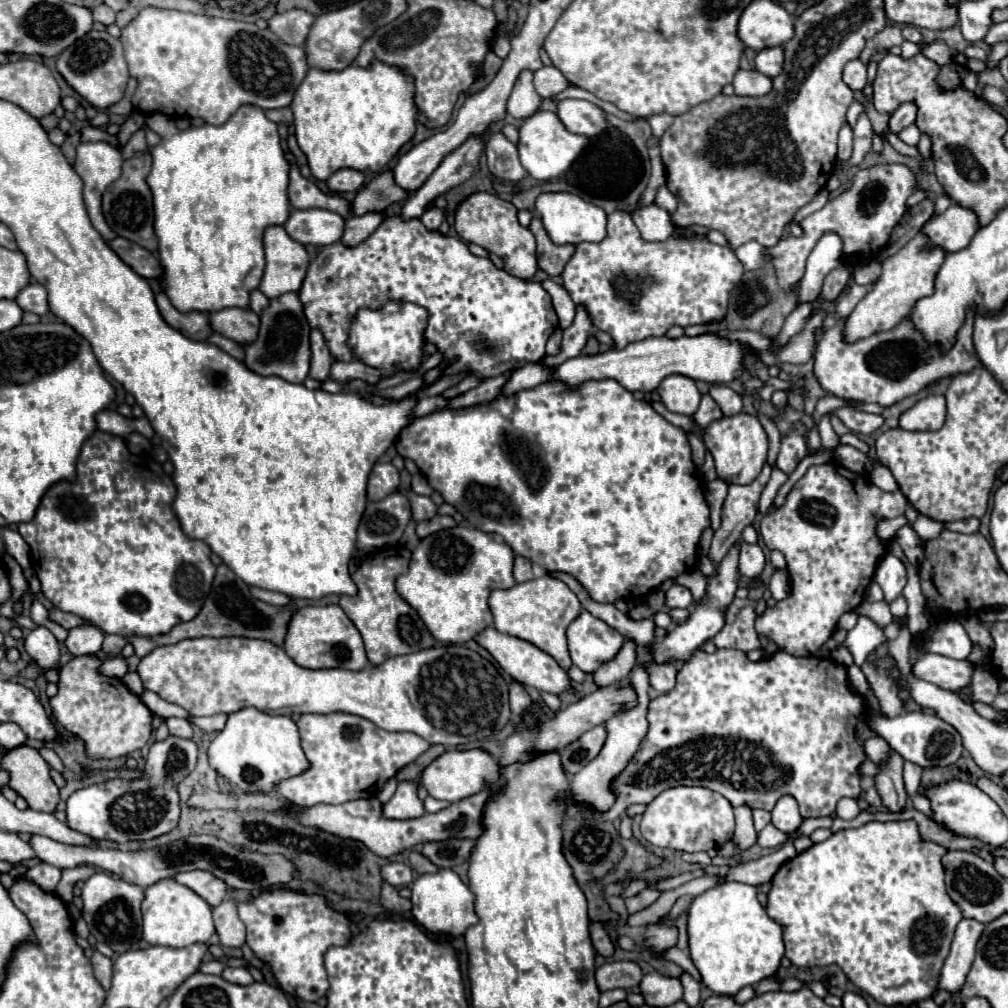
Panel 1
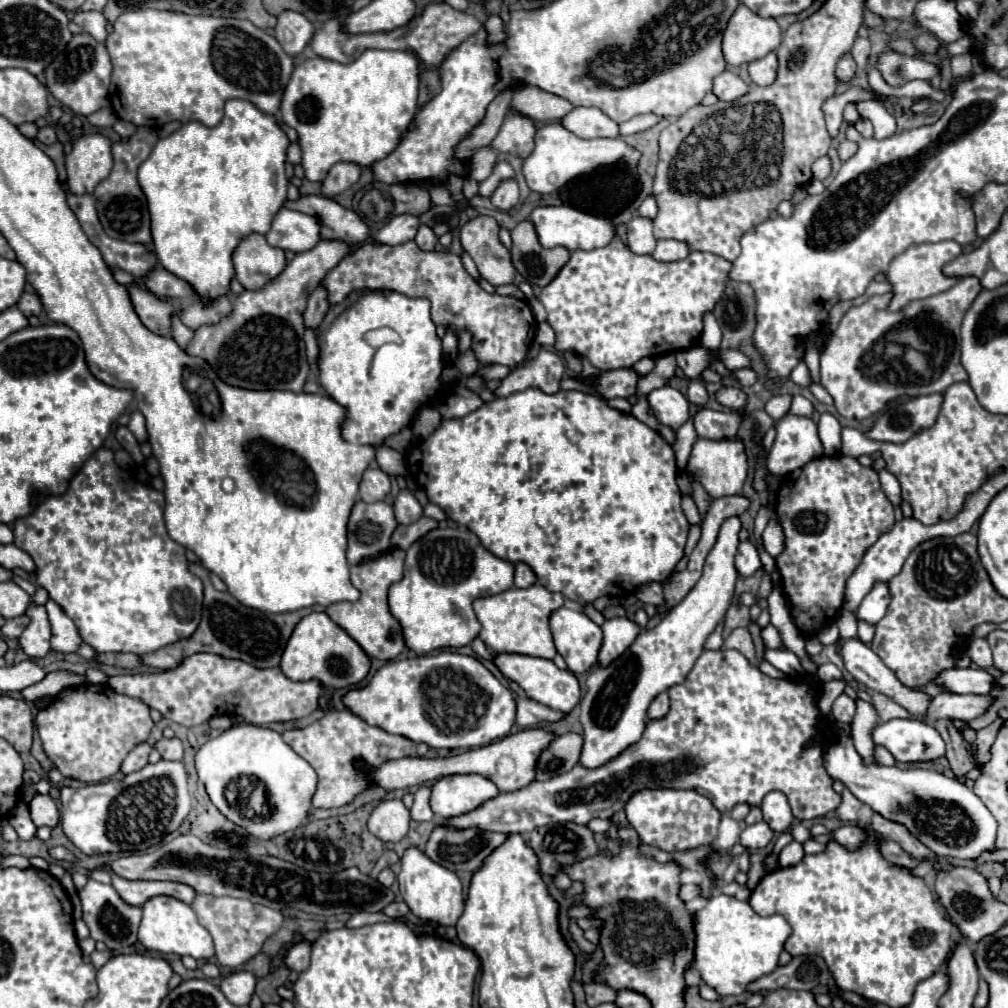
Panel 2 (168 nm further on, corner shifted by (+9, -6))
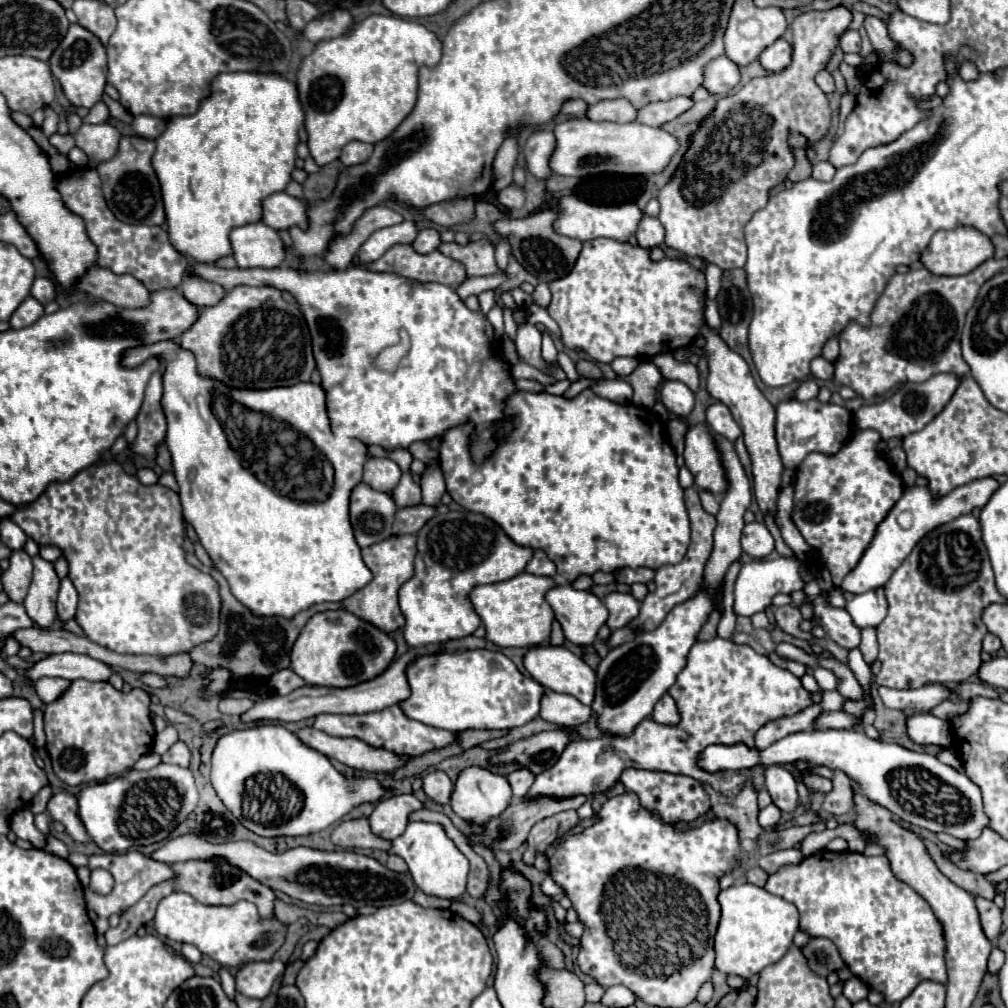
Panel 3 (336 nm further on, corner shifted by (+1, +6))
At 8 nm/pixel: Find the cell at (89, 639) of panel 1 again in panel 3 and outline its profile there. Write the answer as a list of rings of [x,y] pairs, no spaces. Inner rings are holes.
[[[68,576],[60,584],[56,606],[58,606],[58,618],[62,622],[74,618],[76,606],[78,606],[78,592],[76,592],[76,588],[74,588],[74,584],[72,584],[72,580]]]

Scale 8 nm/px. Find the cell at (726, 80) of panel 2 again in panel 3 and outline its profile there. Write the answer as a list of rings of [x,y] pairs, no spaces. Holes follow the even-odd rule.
[[[720,56],[708,62],[708,66],[704,68],[702,86],[714,96],[726,96],[730,90],[734,90],[738,80],[740,80],[738,66],[726,56]]]

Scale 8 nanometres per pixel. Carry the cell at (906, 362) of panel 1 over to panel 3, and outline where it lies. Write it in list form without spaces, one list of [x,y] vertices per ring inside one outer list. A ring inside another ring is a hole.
[[[990,258],[982,262],[976,270],[962,274],[962,276],[936,276],[928,274],[928,270],[912,270],[906,274],[894,274],[878,298],[872,310],[872,326],[862,328],[858,324],[848,324],[846,330],[840,334],[840,356],[834,362],[834,380],[842,386],[850,386],[856,390],[858,396],[864,400],[872,400],[884,396],[896,384],[904,382],[924,382],[938,372],[950,372],[956,376],[966,376],[970,372],[968,364],[962,360],[960,354],[960,334],[964,326],[964,318],[976,300],[980,286],[1000,272],[1000,262]]]

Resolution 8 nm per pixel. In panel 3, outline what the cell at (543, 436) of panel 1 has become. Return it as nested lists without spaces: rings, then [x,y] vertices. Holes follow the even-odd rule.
[[[586,388],[580,396],[566,400],[562,396],[552,396],[548,392],[542,394],[530,394],[530,392],[516,392],[508,402],[506,410],[510,416],[514,416],[514,430],[506,436],[504,442],[498,444],[494,450],[492,458],[488,458],[484,464],[474,464],[470,458],[470,440],[468,434],[472,432],[472,424],[464,424],[458,428],[452,428],[444,434],[442,444],[440,444],[440,468],[446,480],[446,490],[452,496],[454,502],[464,506],[470,512],[480,512],[488,518],[492,518],[496,524],[502,526],[502,530],[520,546],[528,548],[540,548],[552,558],[552,562],[558,568],[558,576],[564,578],[566,582],[574,582],[580,574],[592,576],[594,572],[616,572],[624,566],[638,568],[660,568],[664,564],[676,564],[684,558],[688,544],[690,544],[690,522],[688,522],[688,512],[684,506],[684,490],[678,484],[678,466],[676,466],[676,456],[670,444],[664,440],[664,430],[662,424],[654,418],[654,414],[646,408],[634,406],[634,404],[616,404],[606,398],[596,396],[590,388]]]

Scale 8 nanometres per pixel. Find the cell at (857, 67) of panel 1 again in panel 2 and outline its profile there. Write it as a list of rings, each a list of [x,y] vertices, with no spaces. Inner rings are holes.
[[[844,56],[840,62],[838,62],[838,68],[836,68],[836,78],[844,84],[848,84],[856,74],[856,62],[852,60],[852,56]]]

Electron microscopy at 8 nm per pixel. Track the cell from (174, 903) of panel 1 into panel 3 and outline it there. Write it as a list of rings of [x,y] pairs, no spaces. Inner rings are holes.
[[[174,892],[166,896],[156,910],[154,924],[160,936],[174,942],[190,942],[202,954],[210,956],[224,968],[240,968],[248,962],[272,960],[286,940],[286,924],[276,916],[262,918],[252,902],[236,902],[232,906],[206,906],[190,894]]]

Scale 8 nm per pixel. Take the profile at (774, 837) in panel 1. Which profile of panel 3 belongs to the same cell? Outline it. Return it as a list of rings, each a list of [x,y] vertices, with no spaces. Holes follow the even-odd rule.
[[[770,804],[770,806],[766,806],[764,810],[760,810],[760,824],[764,826],[764,828],[772,828],[772,826],[776,826],[778,824],[778,820],[780,820],[780,808],[776,806],[776,804]]]

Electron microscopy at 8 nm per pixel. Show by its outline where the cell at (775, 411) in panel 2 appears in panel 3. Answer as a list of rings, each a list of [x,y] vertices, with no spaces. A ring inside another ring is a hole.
[[[806,380],[806,382],[802,382],[802,384],[798,386],[796,398],[798,398],[798,400],[812,400],[812,398],[818,396],[818,390],[820,390],[820,386],[818,386],[816,380]]]

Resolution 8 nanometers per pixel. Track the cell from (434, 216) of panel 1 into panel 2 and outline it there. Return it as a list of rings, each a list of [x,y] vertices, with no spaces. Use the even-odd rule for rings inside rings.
[[[424,224],[418,228],[418,234],[416,234],[414,240],[416,240],[416,244],[422,250],[434,250],[436,248],[436,242],[438,242],[436,240],[436,234],[432,232],[432,228],[430,226],[424,226]]]

